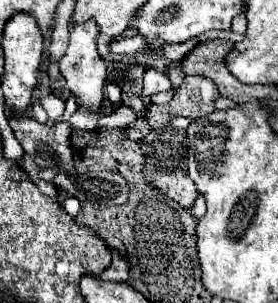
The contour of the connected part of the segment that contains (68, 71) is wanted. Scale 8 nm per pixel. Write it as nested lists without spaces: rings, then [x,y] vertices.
[[[91,21],[83,23],[83,25],[71,23],[69,25],[69,35],[71,35],[71,39],[69,39],[67,53],[59,61],[61,75],[67,79],[67,85],[69,85],[71,93],[77,97],[77,105],[97,113],[103,105],[103,99],[105,99],[103,85],[105,85],[105,79],[107,79],[107,65],[97,55],[97,43],[95,43],[97,41],[97,25],[91,23]]]

